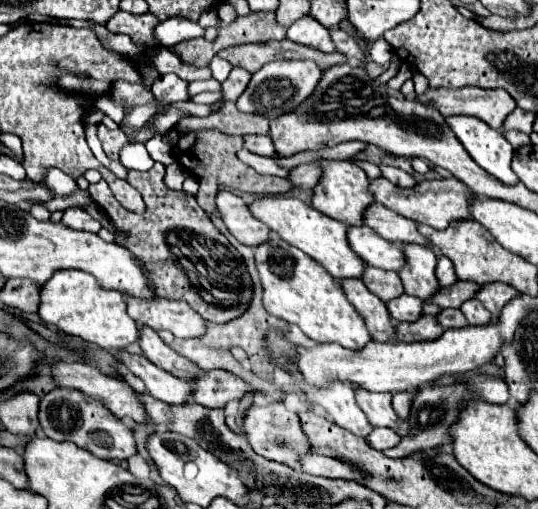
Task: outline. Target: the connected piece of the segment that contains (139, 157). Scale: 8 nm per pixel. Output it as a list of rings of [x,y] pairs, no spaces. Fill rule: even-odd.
[[[128,143],[125,145],[120,150],[119,160],[125,168],[134,169],[136,171],[148,171],[154,164],[144,143]]]

